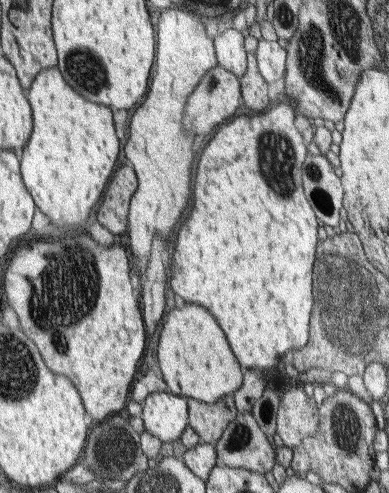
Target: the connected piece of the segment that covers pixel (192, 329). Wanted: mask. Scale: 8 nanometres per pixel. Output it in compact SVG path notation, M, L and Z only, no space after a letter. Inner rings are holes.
M189 303L182 308L175 307L167 315L167 321L163 323L159 337L158 362L169 393L213 404L225 395L235 394L241 388L245 369L235 357L216 317L206 307Z

